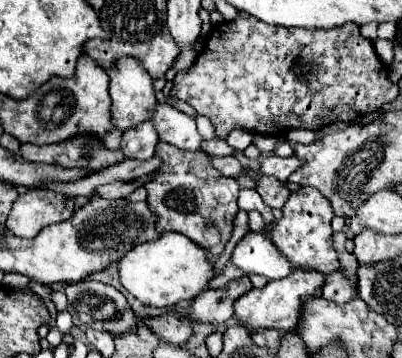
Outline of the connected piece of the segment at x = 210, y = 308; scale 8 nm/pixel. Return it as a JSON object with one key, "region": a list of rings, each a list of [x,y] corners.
{"region":[[[247,276],[233,280],[227,284],[227,288],[217,290],[203,290],[191,304],[189,312],[199,322],[211,322],[215,328],[223,328],[225,322],[233,316],[233,302],[235,298],[243,296],[253,288],[251,280]]]}

